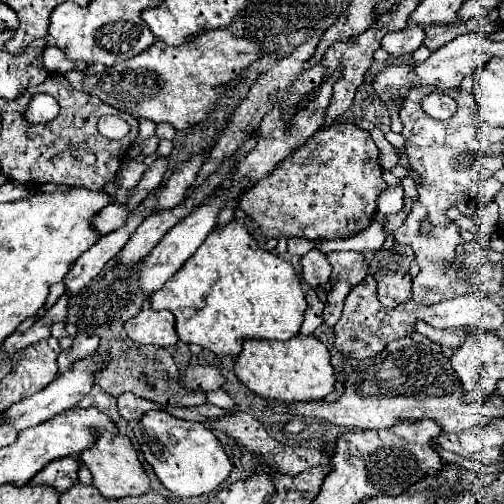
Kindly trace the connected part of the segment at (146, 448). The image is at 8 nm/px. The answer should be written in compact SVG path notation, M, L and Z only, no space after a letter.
M166 410L146 412L134 426L134 438L146 462L154 468L158 480L178 498L208 494L230 474L232 464L210 428L202 422L190 422L168 414Z

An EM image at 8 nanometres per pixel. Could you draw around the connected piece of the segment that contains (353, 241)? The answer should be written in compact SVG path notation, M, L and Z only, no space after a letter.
M372 222L366 230L344 238L344 240L328 240L328 242L316 242L316 248L320 252L332 252L332 250L356 250L356 252L376 252L382 248L386 240L386 232L378 222Z

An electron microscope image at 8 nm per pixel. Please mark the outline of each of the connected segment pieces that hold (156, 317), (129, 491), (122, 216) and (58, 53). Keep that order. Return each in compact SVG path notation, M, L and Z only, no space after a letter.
M144 308L136 318L124 324L126 334L136 344L156 344L174 346L178 336L174 332L174 314L170 310L150 310Z
M108 430L98 432L94 444L80 454L80 460L92 472L92 484L106 498L122 498L122 496L140 496L148 490L148 476L138 460L136 450L130 444L130 438L124 434L112 434Z
M110 204L110 206L104 206L100 212L96 212L96 216L92 218L92 224L94 224L94 230L100 232L100 234L108 234L116 228L120 228L124 224L124 220L128 218L128 210L122 206L122 204Z
M46 46L44 50L44 66L50 74L64 74L68 70L84 70L84 62L72 62L64 56L64 52L56 46Z

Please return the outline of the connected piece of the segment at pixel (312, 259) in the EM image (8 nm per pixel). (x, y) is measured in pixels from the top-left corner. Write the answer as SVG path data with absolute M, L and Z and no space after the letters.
M310 250L308 254L302 256L302 278L308 282L308 286L318 288L320 284L330 280L330 274L332 264L318 250Z

